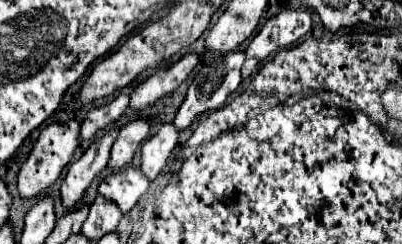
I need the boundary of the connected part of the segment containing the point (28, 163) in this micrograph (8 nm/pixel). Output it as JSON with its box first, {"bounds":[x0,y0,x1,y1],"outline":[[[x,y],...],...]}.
{"bounds":[18,119,80,199],"outline":[[[70,119],[66,123],[50,123],[48,127],[44,127],[40,131],[40,135],[18,175],[18,191],[24,199],[32,199],[32,197],[44,195],[48,191],[48,187],[58,179],[60,171],[70,163],[70,159],[78,147],[78,137],[80,137],[80,123],[76,119]]]}

